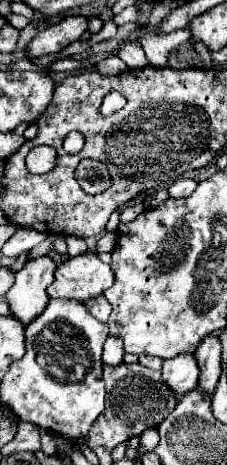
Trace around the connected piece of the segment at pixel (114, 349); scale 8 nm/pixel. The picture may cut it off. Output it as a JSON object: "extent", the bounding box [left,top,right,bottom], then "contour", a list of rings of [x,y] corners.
{"extent":[103,335,125,365],"contour":[[[109,335],[105,345],[103,345],[103,363],[105,365],[121,365],[123,355],[125,355],[125,349],[121,345],[121,339]]]}

